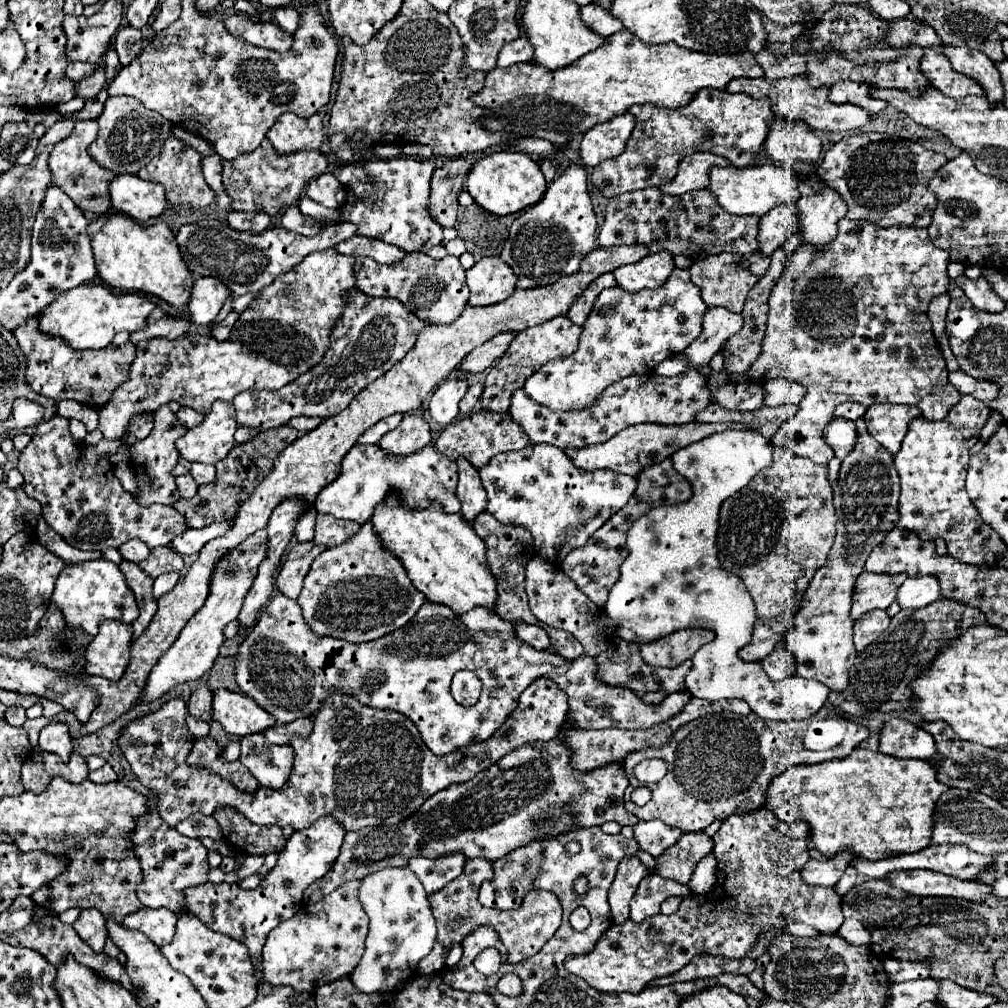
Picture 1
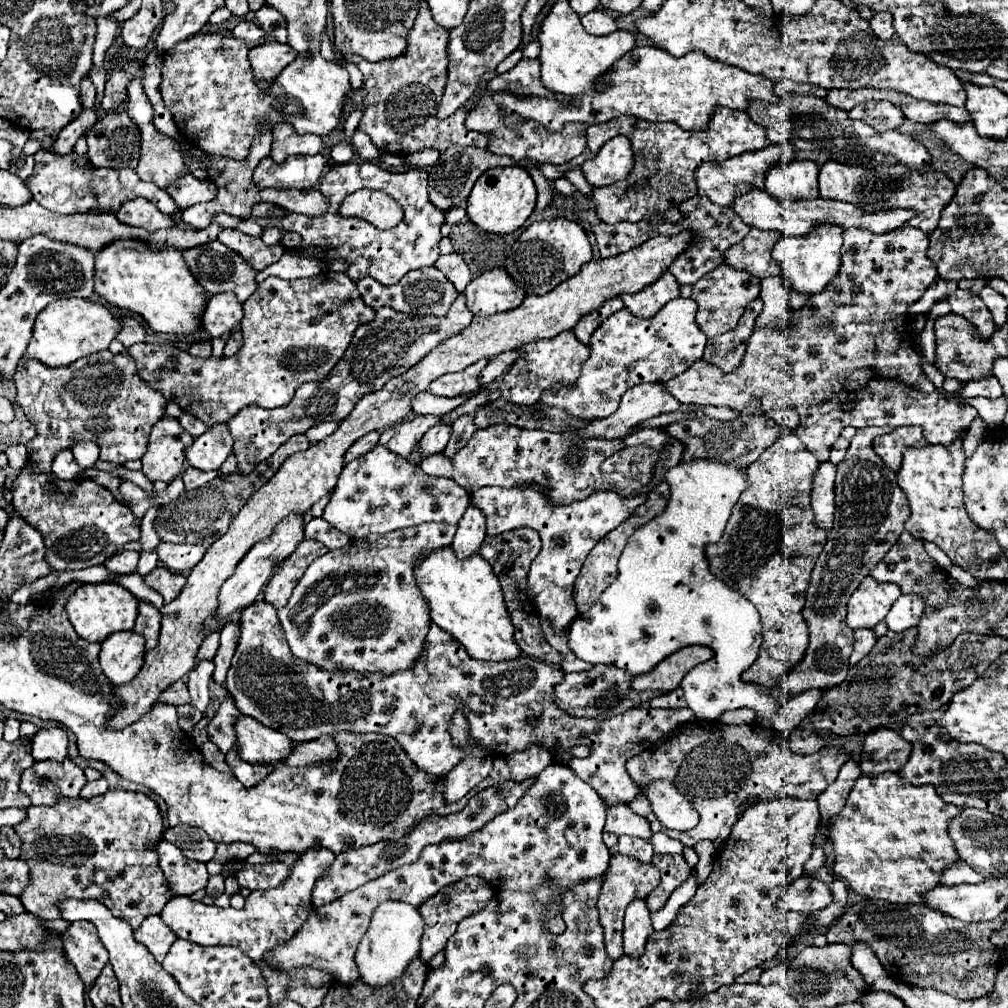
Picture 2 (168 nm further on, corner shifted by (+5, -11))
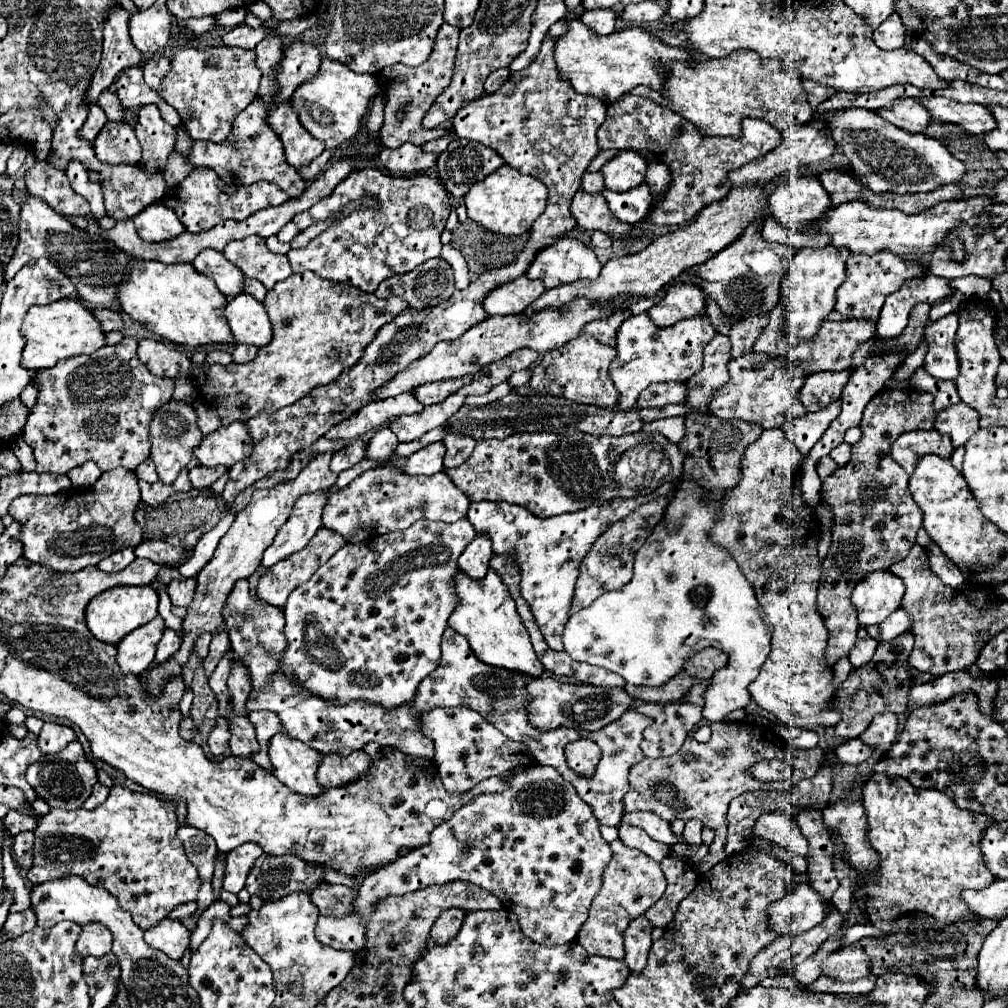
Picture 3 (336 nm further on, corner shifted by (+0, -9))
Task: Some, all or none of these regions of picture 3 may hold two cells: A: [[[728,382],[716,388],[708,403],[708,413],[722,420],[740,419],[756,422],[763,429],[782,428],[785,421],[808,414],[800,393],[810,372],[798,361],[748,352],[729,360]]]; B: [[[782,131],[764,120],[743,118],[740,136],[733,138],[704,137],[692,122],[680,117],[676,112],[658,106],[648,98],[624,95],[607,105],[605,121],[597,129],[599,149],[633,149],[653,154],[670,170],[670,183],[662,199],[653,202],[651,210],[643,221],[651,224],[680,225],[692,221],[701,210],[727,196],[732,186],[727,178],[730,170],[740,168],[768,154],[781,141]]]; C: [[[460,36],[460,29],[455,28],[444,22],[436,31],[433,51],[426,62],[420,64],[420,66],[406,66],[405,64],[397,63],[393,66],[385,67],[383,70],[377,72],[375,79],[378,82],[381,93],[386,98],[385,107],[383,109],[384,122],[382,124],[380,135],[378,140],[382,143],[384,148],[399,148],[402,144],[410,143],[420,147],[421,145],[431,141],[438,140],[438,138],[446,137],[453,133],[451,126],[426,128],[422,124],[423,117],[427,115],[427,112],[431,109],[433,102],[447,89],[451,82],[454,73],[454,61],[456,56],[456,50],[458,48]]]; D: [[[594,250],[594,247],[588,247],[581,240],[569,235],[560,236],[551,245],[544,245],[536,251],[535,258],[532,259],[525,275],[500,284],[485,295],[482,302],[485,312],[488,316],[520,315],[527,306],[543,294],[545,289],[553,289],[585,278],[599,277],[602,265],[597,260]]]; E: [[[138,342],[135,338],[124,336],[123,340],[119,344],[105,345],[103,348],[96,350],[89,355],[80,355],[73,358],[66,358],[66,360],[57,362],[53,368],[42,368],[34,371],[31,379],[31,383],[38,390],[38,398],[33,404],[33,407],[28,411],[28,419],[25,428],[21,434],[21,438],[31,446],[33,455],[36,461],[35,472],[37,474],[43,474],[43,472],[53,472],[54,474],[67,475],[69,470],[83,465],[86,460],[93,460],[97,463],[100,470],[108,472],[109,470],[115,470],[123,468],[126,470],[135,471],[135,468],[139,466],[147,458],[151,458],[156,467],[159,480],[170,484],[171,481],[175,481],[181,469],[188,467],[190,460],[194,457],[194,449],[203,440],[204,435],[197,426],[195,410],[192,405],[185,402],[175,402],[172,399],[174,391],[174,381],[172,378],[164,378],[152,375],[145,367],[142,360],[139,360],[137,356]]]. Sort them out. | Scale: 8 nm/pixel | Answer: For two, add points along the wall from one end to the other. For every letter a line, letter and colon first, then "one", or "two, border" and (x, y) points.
A: one
B: one
C: one
D: two, border (524, 275), (530, 279), (538, 279), (545, 288)
E: two, border (172, 399), (163, 404), (151, 419), (148, 427), (150, 456)

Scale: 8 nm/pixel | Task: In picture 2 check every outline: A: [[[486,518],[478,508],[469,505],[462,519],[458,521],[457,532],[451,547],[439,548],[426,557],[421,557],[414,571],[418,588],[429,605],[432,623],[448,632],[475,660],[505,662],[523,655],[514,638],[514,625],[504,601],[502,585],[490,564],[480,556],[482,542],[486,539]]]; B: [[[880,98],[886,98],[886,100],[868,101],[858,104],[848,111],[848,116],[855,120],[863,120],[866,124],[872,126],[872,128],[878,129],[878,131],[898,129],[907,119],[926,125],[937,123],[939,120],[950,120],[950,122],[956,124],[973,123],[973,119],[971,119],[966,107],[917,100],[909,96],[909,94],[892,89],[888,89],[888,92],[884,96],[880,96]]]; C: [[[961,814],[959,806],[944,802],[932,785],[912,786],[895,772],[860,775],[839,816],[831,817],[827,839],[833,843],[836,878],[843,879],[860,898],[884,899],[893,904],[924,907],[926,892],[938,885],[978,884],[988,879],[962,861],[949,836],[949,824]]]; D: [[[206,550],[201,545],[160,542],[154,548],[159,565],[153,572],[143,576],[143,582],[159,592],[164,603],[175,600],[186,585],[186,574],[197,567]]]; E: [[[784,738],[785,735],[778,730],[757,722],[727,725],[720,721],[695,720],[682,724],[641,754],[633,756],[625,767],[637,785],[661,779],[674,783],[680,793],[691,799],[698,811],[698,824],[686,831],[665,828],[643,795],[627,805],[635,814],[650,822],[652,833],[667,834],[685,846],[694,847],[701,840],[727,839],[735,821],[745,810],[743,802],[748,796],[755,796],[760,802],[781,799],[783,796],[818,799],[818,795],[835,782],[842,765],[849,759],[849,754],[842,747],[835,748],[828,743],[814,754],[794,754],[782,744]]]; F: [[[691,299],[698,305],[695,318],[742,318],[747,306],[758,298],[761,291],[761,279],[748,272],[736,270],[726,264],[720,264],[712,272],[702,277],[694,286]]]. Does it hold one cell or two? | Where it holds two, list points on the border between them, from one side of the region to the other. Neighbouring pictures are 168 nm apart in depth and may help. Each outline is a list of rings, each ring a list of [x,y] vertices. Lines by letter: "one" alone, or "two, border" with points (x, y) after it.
A: two, border (451, 547), (453, 553), (459, 559), (465, 559), (474, 553), (478, 553)
B: two, border (886, 100), (892, 102), (907, 118)
C: two, border (961, 861), (949, 864), (942, 871), (941, 884)
D: two, border (159, 565), (162, 564), (175, 573), (182, 572), (185, 574)
E: one
F: one

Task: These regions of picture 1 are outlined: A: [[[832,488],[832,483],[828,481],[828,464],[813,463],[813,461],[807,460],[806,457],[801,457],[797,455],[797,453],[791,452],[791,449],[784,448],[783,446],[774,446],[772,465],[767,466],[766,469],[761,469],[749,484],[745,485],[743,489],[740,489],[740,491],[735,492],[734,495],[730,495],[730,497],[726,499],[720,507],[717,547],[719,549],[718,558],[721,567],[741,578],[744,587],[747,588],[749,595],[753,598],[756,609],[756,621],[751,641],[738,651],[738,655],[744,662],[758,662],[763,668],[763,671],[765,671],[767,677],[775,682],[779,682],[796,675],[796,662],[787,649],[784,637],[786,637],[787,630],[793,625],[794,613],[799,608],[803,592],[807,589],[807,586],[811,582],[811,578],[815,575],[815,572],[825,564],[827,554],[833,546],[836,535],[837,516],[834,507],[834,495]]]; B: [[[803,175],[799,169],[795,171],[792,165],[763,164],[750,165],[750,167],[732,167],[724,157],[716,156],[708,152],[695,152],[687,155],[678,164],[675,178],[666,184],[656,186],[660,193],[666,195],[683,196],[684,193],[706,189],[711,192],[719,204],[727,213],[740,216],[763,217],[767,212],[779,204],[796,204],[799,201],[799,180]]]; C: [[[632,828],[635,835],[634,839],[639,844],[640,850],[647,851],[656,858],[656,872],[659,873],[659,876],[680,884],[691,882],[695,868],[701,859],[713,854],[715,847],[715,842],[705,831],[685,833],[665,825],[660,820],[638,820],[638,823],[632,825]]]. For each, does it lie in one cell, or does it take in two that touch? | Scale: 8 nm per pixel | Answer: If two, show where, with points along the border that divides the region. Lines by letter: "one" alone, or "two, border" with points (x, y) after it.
A: two, border (783, 639), (781, 638), (770, 652), (757, 661)
B: two, border (729, 165), (714, 165), (707, 174), (706, 188)
C: two, border (683, 832), (671, 846), (656, 858)

